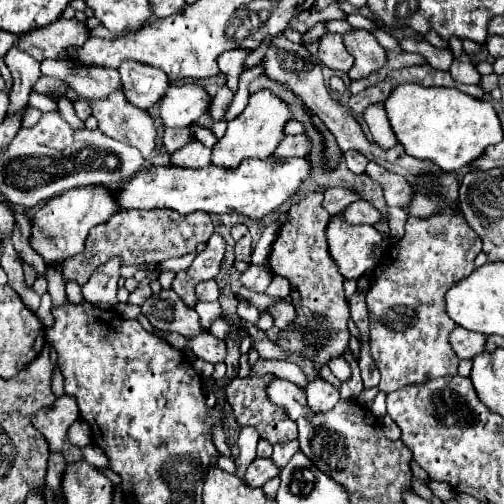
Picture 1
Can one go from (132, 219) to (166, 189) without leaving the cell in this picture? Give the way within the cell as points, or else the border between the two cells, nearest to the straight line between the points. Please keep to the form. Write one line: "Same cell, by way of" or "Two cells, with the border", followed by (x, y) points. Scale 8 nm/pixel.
Two cells, with the border (122, 209), (169, 209), (175, 210), (175, 212), (179, 212), (179, 214), (182, 214), (183, 216), (199, 211), (210, 215)

